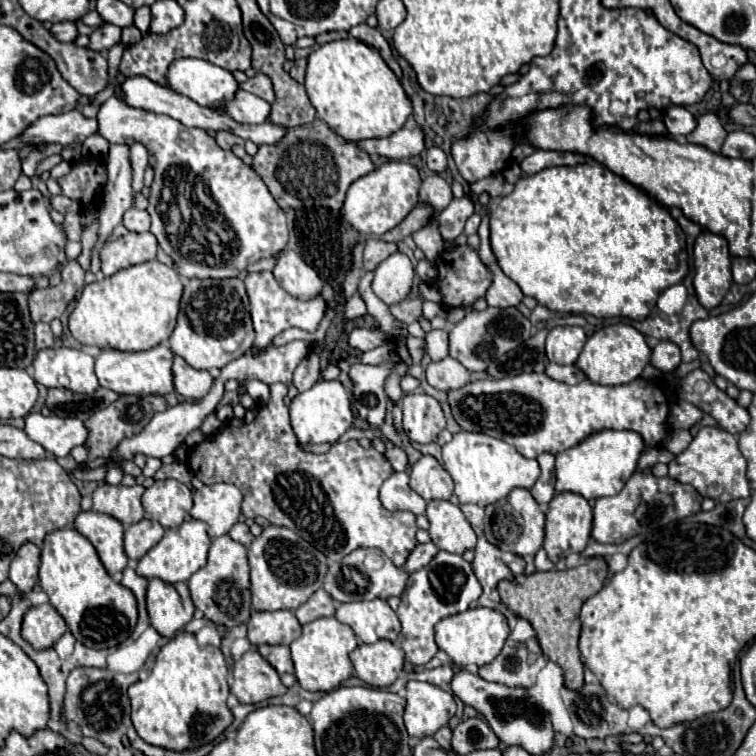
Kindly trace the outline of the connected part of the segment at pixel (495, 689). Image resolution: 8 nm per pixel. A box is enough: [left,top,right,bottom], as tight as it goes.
[450,669,554,755]

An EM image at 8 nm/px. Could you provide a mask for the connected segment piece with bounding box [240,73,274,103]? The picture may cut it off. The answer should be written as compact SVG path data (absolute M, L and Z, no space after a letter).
M256 73L252 79L246 79L244 83L240 83L240 89L254 93L254 95L262 97L268 103L274 101L274 91L272 91L272 83L270 83L270 77L268 75Z

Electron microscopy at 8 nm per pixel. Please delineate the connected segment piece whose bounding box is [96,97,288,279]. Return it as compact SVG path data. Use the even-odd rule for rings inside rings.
M110 97L106 103L102 103L96 119L100 123L100 135L110 143L142 143L148 149L156 171L148 195L148 213L152 217L150 231L156 235L158 245L172 257L180 275L188 279L238 277L248 265L262 257L274 257L286 247L286 215L272 199L264 181L232 151L218 147L206 131L188 129L182 123L176 123L176 119L168 119L168 115L152 115L150 111L128 107L118 97Z

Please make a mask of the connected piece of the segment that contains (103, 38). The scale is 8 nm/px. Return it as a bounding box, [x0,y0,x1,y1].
[90,25,122,51]

